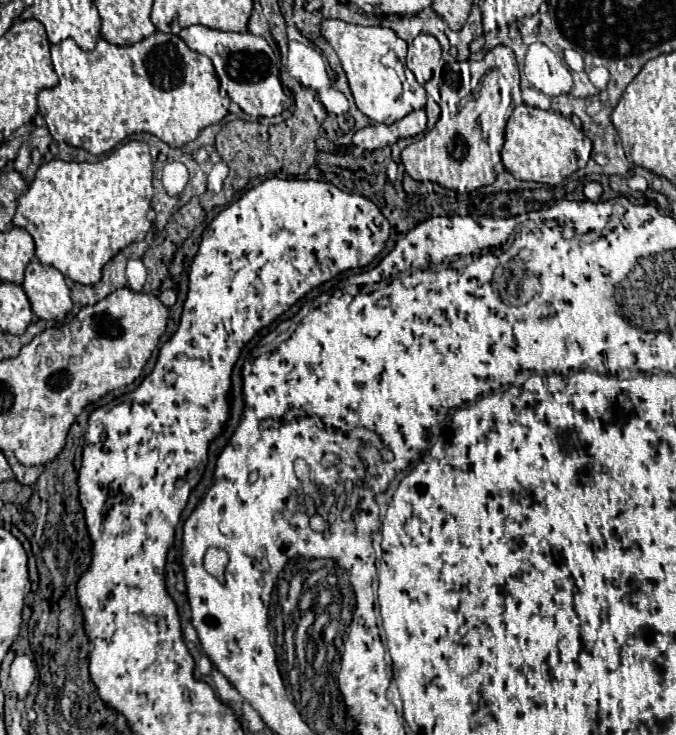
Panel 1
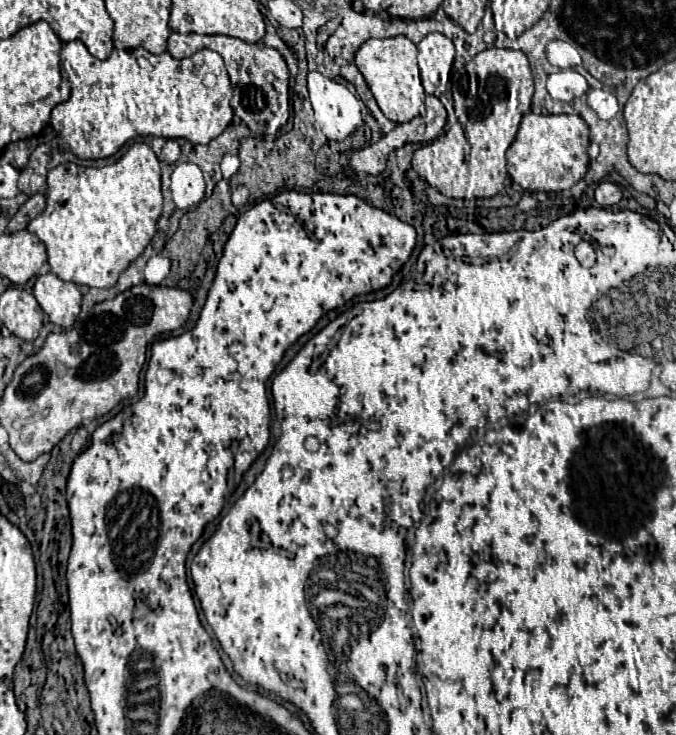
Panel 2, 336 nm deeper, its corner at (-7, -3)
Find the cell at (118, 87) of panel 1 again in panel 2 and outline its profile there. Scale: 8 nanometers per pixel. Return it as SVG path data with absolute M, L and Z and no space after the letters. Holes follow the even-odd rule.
M81 40L63 44L61 62L71 84L69 100L57 104L50 116L50 125L63 136L67 146L77 158L99 160L113 156L127 140L135 136L161 136L161 138L185 138L193 144L209 144L217 138L233 118L229 106L233 88L223 64L223 58L211 50L199 50L187 58L173 58L169 52L151 54L145 48L113 50L107 60L99 60L89 54Z

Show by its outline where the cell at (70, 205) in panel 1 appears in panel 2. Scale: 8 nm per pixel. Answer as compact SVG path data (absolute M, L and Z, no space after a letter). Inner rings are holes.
M135 142L115 164L109 166L85 168L67 162L47 174L45 196L45 212L31 220L27 230L45 244L51 272L61 280L69 280L79 286L111 288L119 274L147 248L153 234L157 232L157 220L163 208L159 160L147 144Z

